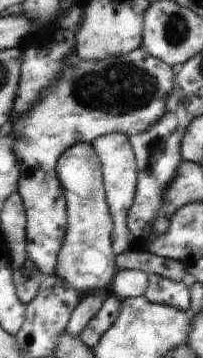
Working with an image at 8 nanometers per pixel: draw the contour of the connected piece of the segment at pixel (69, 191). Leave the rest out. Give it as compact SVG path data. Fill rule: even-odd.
M75 143L57 159L57 175L64 189L67 231L56 263L56 275L71 284L81 297L104 291L118 271L111 247L113 222L111 206L104 189L103 168L89 143Z

